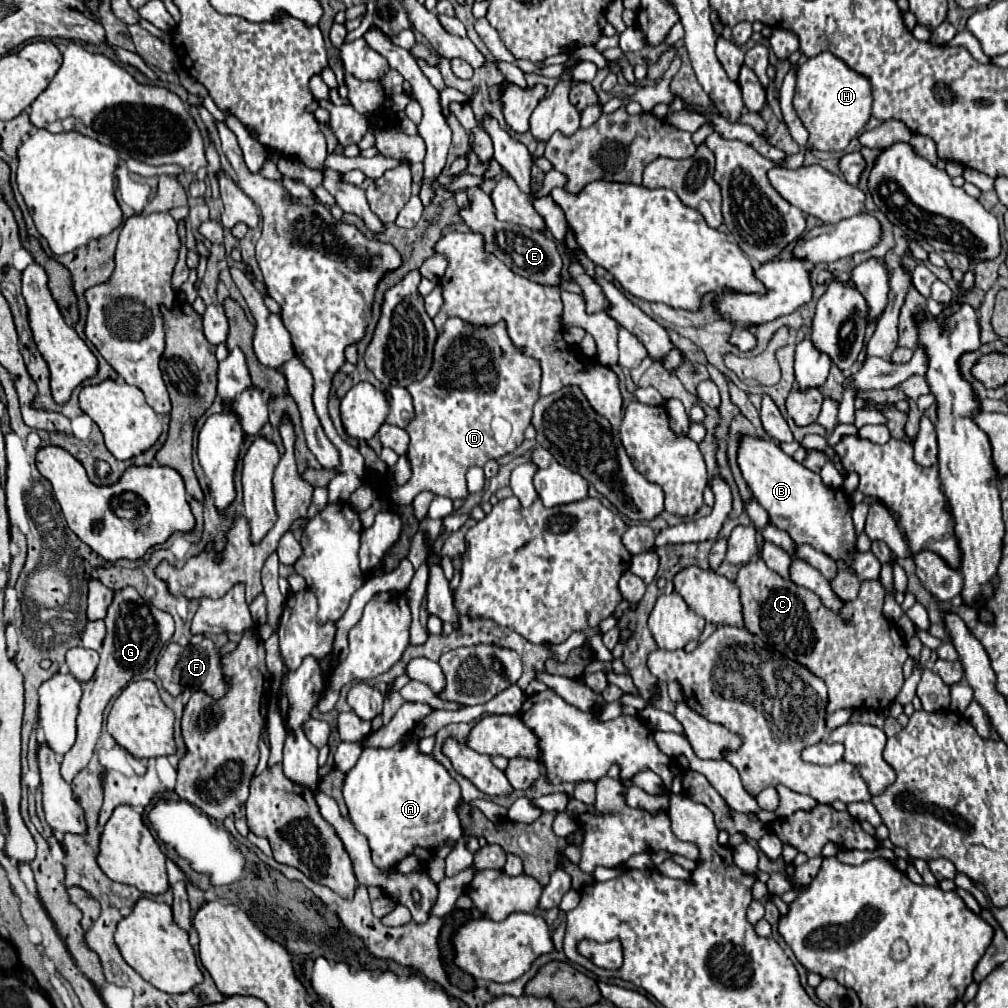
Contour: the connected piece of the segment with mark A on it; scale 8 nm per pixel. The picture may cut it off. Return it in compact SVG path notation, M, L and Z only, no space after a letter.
M411 734L389 750L365 748L355 768L347 772L343 796L351 822L369 840L375 866L391 866L413 854L417 846L427 850L453 846L463 836L457 812L459 784L433 756L419 752Z

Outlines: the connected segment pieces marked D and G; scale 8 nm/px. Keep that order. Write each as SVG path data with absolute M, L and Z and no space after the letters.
M457 316L449 318L435 340L431 370L423 380L407 386L415 406L415 418L405 428L411 438L407 458L413 476L407 484L391 488L391 500L399 506L407 506L421 490L431 490L433 494L447 496L451 500L467 498L467 470L471 466L485 466L485 462L513 452L523 442L525 428L533 418L533 406L539 400L539 382L539 360L527 356L513 344L503 320L493 326L473 326Z
M123 588L123 592L115 592L115 598L111 602L111 608L105 616L107 636L99 650L99 666L95 670L95 676L83 686L83 698L79 704L79 718L77 718L77 742L67 756L63 756L61 762L61 776L71 782L73 776L83 770L95 750L95 742L101 736L103 728L103 710L109 704L111 698L119 696L121 690L127 686L127 682L135 680L143 672L147 672L159 656L159 650L171 640L173 636L173 618L171 614L157 610L155 606L147 604L135 588Z

